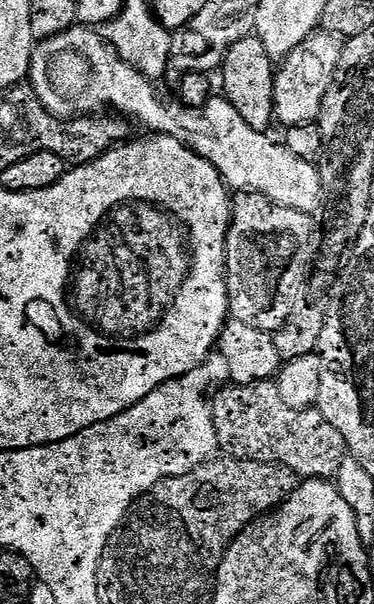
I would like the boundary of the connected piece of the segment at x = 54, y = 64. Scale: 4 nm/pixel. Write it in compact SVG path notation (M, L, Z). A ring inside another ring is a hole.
M75 24L69 27L68 30L61 32L60 34L54 35L52 38L49 38L45 41L41 41L38 46L38 62L40 60L41 64L45 66L46 69L52 70L52 78L48 78L44 83L40 86L40 98L44 101L43 109L45 111L51 112L55 117L61 120L71 120L77 116L92 116L97 112L104 112L104 110L109 106L109 111L115 112L117 115L123 116L125 119L133 120L132 118L137 118L138 121L141 122L142 125L145 126L145 131L155 132L158 134L172 134L174 132L174 137L176 137L183 146L187 146L189 150L194 151L198 156L202 156L212 167L219 172L221 178L224 179L225 186L231 188L236 192L247 192L250 194L260 194L263 198L268 198L274 204L278 204L282 208L294 208L295 210L300 210L304 214L312 214L313 211L321 205L322 202L322 183L320 180L320 171L318 169L317 163L315 161L307 162L304 158L299 158L298 155L295 154L292 150L287 150L284 146L279 146L276 142L271 142L267 137L269 136L263 130L255 130L254 128L250 128L246 124L246 120L242 120L242 116L234 109L231 102L228 101L227 98L223 96L212 96L209 97L207 102L204 103L202 107L199 109L189 109L189 108L179 108L180 110L171 110L170 107L167 106L166 103L163 102L162 99L156 98L156 86L153 85L151 81L144 77L144 75L140 72L137 72L135 69L131 67L126 68L122 63L121 57L109 46L109 43L105 41L103 37L101 39L98 35L96 35L97 31L95 29Z

